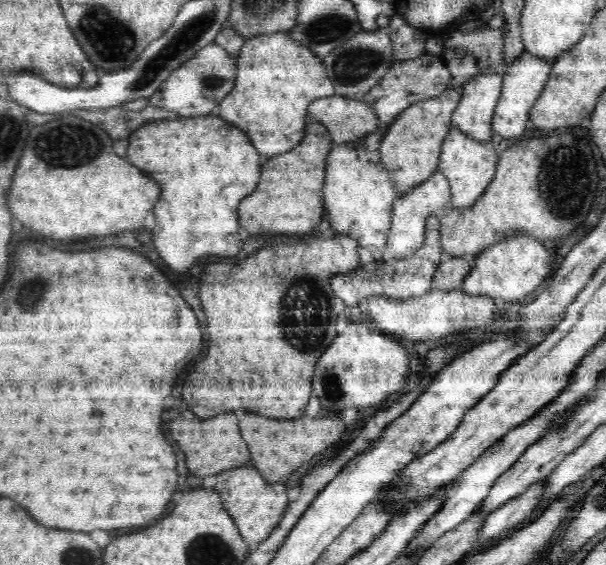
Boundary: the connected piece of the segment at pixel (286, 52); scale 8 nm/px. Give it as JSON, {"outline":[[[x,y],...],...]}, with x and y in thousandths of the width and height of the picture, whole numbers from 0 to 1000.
{"outline":[[[474,55],[413,64],[399,78],[388,110],[391,142],[378,168],[365,179],[356,202],[378,211],[378,218],[391,218],[398,232],[411,232],[411,246],[417,246],[417,257],[424,260],[424,269],[434,281],[485,262],[503,235],[503,223],[510,211],[510,207],[503,211],[503,200],[510,182],[531,175],[535,170],[554,166],[535,112],[515,92],[513,85],[502,83],[502,78],[483,71]]]}

